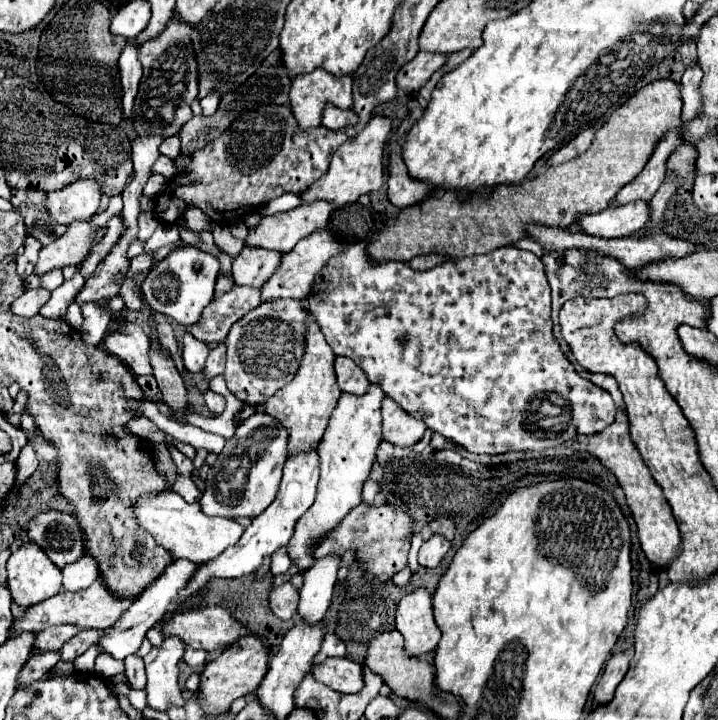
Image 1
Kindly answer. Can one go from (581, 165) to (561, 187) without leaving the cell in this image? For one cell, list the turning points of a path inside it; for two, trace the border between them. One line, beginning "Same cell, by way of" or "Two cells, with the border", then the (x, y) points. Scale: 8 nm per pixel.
Same cell, by way of (580, 181)

